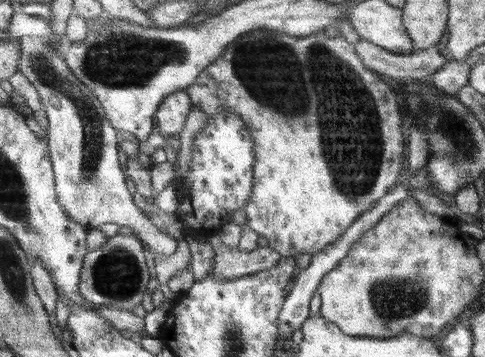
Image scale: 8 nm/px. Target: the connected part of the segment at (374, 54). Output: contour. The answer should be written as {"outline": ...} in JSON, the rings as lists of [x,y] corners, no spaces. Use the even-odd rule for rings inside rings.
{"outline":[[[359,38],[353,50],[367,70],[393,80],[422,80],[446,63],[438,42],[427,49],[412,50],[409,55],[397,55]]]}

